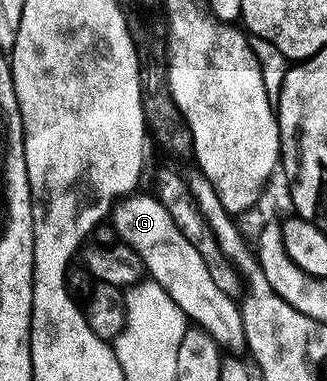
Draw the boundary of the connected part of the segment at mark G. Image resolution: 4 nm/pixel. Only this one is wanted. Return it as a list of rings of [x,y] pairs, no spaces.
[[[137,193],[126,197],[126,199],[117,203],[112,211],[111,224],[116,229],[118,238],[139,254],[144,270],[148,273],[152,282],[161,285],[172,297],[173,301],[177,303],[178,308],[185,313],[188,320],[209,333],[217,341],[220,350],[228,351],[233,355],[238,354],[239,352],[237,351],[239,350],[242,352],[246,348],[246,339],[244,337],[243,315],[240,306],[232,296],[225,294],[218,285],[215,285],[201,253],[183,235],[183,231],[179,229],[175,219],[171,217],[171,213],[162,205],[160,200],[152,194],[150,196],[143,194]]]

